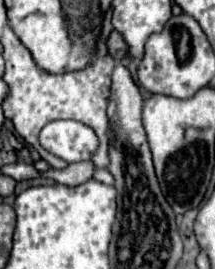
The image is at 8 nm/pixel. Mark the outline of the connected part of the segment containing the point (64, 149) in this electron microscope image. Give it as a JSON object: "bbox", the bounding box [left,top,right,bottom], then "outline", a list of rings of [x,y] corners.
{"bbox":[40,121,98,163],"outline":[[[50,121],[40,131],[40,145],[66,163],[76,163],[94,155],[98,135],[80,121]]]}

